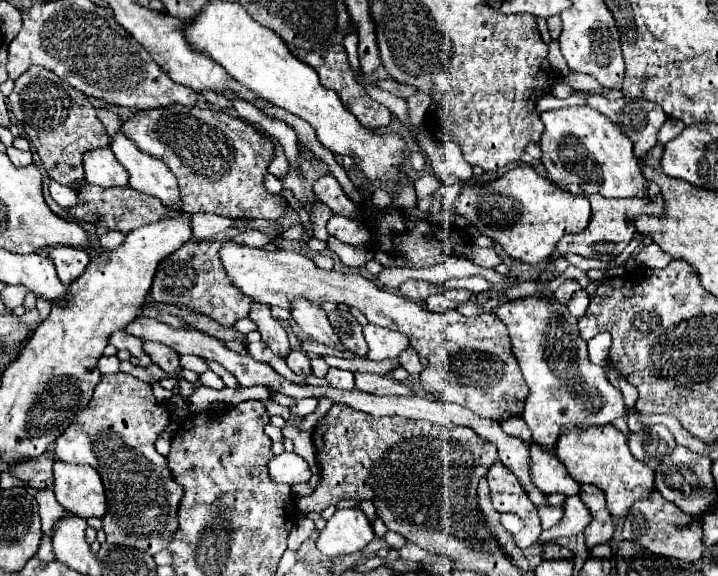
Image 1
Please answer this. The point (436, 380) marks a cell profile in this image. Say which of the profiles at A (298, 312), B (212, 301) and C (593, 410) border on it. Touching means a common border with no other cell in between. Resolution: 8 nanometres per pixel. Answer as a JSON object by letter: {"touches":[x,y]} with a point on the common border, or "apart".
{"A":{"touches":[304,299]},"B":{"touches":[230,276]},"C":{"touches":[515,359]}}

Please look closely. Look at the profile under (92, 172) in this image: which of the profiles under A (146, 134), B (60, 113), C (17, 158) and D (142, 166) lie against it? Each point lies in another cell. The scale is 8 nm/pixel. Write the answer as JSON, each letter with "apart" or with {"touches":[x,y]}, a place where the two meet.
{"A":"apart","B":{"touches":[87,151]},"C":"apart","D":{"touches":[120,163]}}

